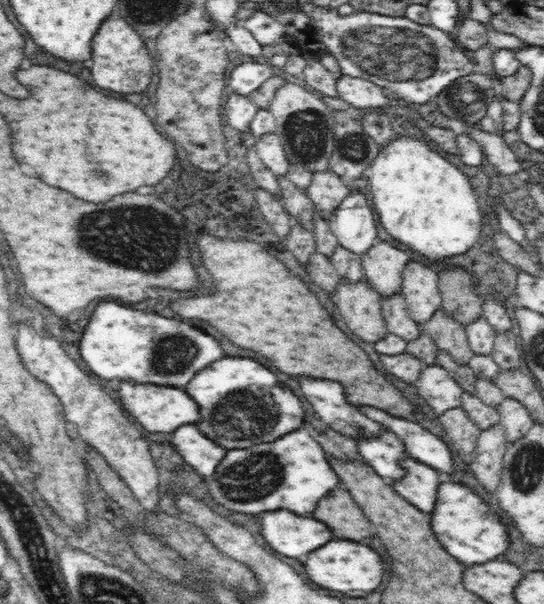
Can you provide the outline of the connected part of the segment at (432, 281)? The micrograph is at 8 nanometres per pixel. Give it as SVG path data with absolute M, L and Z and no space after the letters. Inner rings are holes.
M410 260L406 265L401 294L412 320L419 324L432 318L432 314L441 308L439 276L418 261Z

